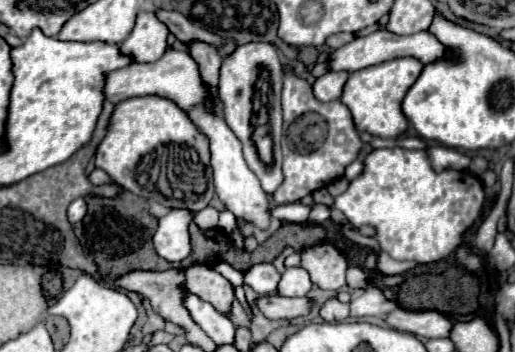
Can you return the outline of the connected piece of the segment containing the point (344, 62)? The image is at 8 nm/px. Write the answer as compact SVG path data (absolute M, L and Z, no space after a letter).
M380 29L380 31L370 33L366 37L356 37L354 41L346 43L344 47L332 51L328 55L326 67L328 67L328 71L354 73L358 69L372 67L372 65L378 65L378 63L384 63L384 61L392 61L396 57L416 57L422 63L430 63L430 61L434 61L434 59L438 59L442 55L444 55L442 43L438 43L438 39L434 39L434 35L430 35L428 31L420 31L420 33L414 33L414 35L408 35L408 37L400 37L400 35L394 35L390 31Z

